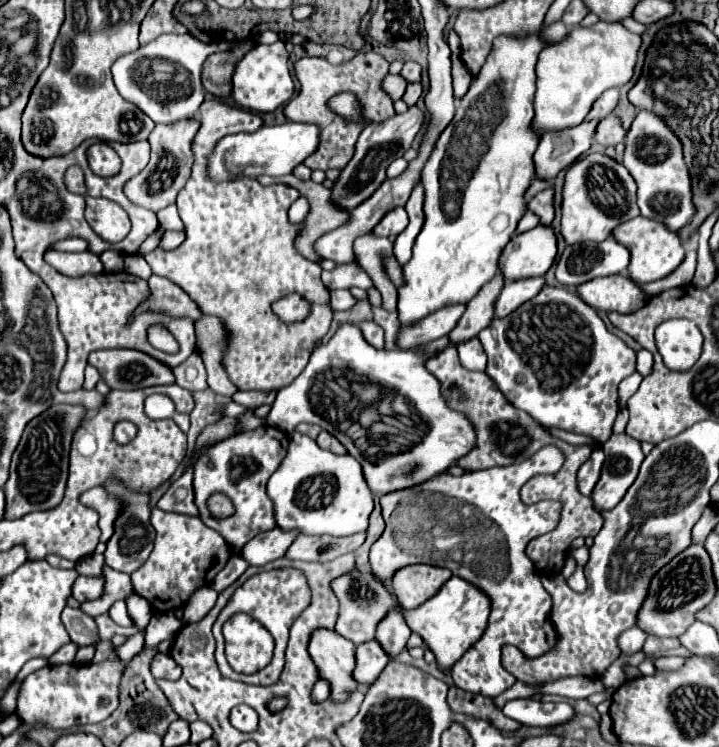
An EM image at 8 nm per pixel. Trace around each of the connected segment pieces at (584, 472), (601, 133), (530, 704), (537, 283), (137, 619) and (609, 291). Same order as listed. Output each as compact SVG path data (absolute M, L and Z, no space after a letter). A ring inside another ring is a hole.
M599 448L591 454L591 458L579 468L579 490L585 494L585 496L591 496L595 484L600 478L603 464L606 460L606 456Z
M611 114L599 122L595 138L601 146L617 146L625 138L625 130L623 130L621 122Z
M521 698L521 700L511 700L503 708L505 716L525 724L525 726L557 726L575 714L571 704L567 702L557 702L557 704L543 704L535 702L531 698Z
M537 276L537 278L523 278L523 280L515 280L515 282L505 282L503 292L497 298L495 304L495 316L503 318L507 314L511 314L513 310L517 310L521 304L529 302L531 298L535 298L545 286L545 278Z
M131 595L125 599L129 615L133 619L133 622L137 628L145 628L153 613L153 607L144 598L138 597L138 595Z
M621 274L585 282L577 288L577 292L589 306L605 312L617 310L621 314L631 314L647 302L647 294L641 290L641 286Z

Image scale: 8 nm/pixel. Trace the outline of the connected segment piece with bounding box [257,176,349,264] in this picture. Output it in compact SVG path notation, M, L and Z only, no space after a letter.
M259 176L257 180L261 184L289 184L293 188L299 188L301 196L305 196L309 200L311 210L309 210L307 218L303 220L305 228L301 230L295 246L305 258L321 264L323 258L315 250L315 242L319 240L319 236L323 236L323 234L347 224L349 212L331 202L331 190L329 188L325 188L321 184L315 184L311 180L303 182L303 180L295 178L295 176L279 176L279 178Z

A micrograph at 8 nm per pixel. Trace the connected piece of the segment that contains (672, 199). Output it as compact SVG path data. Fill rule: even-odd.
M641 110L637 114L627 134L623 166L637 182L637 204L641 208L641 216L663 222L673 232L679 232L689 224L697 212L693 204L691 176L683 160L683 144L675 138L675 132L667 126L663 116L651 110Z

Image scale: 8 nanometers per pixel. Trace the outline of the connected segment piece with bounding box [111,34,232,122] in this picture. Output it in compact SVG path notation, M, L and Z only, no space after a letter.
M161 34L153 42L139 46L135 52L119 56L113 62L111 72L115 76L115 86L117 86L119 94L127 102L135 104L141 112L145 112L153 122L177 122L179 118L193 118L195 116L195 96L199 96L201 68L203 68L203 62L207 60L207 56L213 52L227 51L231 49L231 46L231 42L225 41L205 44L197 38L193 38L191 34Z

